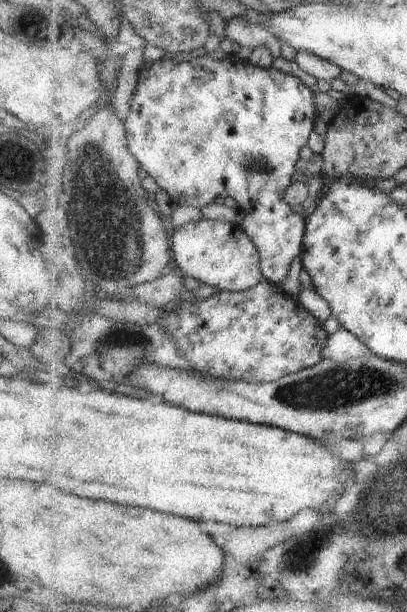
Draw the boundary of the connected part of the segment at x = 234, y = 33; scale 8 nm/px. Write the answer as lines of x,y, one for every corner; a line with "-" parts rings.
235,16
224,22
225,37
235,41
240,46
251,47
254,50
265,44
272,51
275,58
282,55
282,41
265,26
241,16

